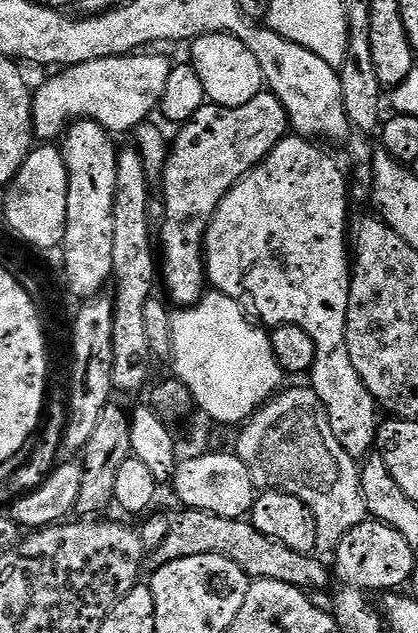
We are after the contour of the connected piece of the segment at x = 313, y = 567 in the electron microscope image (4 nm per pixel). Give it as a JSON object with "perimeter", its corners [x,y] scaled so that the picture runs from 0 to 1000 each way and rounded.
{"perimeter":[[[447,806],[435,812],[440,815],[428,823],[421,820],[411,826],[411,837],[383,866],[359,874],[359,889],[364,885],[373,899],[400,889],[423,888],[426,883],[462,882],[464,877],[533,877],[610,916],[682,919],[691,926],[727,932],[773,929],[782,921],[794,921],[797,910],[785,893],[780,897],[768,886],[751,885],[751,877],[691,869],[691,863],[624,844],[624,837],[608,834],[589,820],[550,821],[519,812],[464,806]]]}

